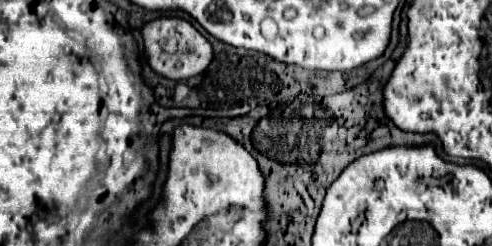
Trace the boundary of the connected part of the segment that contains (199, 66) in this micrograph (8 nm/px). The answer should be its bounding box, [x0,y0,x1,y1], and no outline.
[141,16,213,82]

